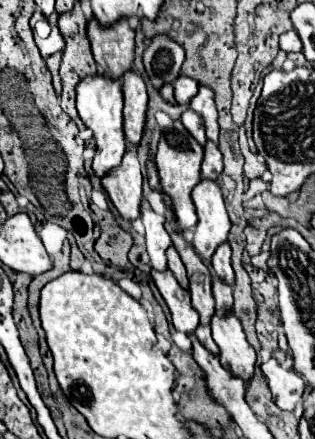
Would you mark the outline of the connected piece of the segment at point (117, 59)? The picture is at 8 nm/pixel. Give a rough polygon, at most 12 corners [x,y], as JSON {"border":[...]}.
{"border":[[126,19],[86,29],[104,77],[132,69],[134,31]]}

